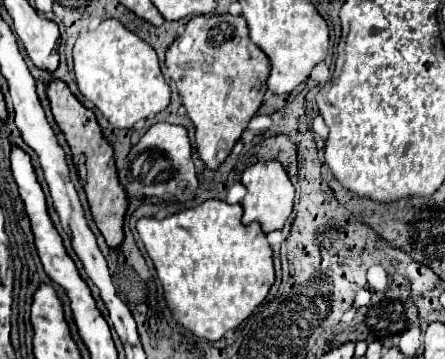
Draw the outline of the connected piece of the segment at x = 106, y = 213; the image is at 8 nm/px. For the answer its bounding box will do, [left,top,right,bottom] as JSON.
[48,81,128,249]

